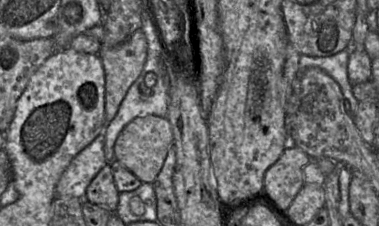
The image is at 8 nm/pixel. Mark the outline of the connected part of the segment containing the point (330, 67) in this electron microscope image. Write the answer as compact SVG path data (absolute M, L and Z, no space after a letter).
M356 41L349 43L349 45L341 52L326 56L309 56L306 54L299 55L299 68L305 69L309 67L316 67L328 74L337 84L339 84L341 91L345 97L346 105L350 106L350 112L353 113L359 101L357 101L352 94L352 83L347 72L347 64L349 55L352 49L356 46Z

